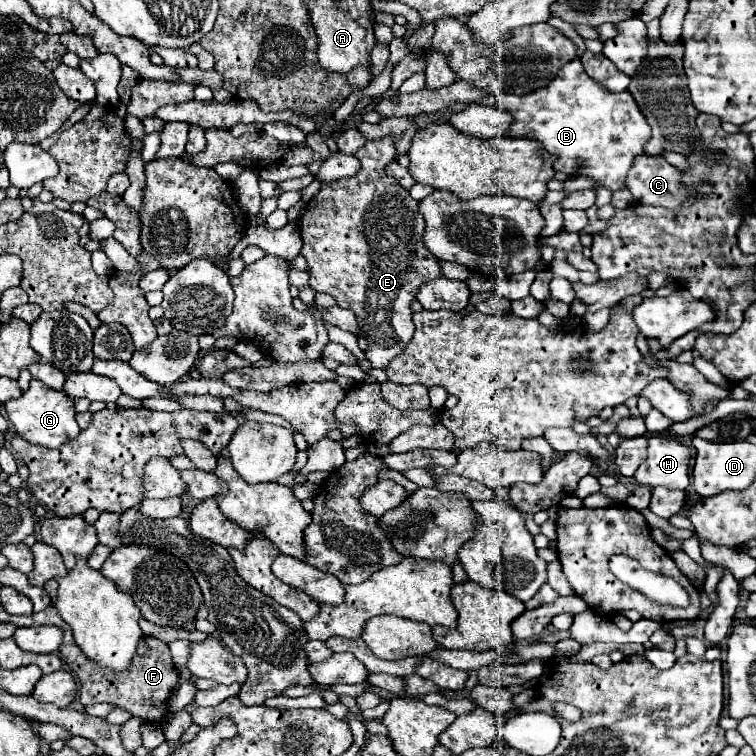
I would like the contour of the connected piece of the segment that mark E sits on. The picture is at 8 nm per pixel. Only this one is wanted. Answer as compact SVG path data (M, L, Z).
M393 136L369 140L355 156L361 162L359 172L353 178L321 184L321 190L313 196L311 204L307 204L307 210L299 220L303 238L301 254L307 260L309 286L317 292L331 294L341 308L355 312L359 330L369 342L365 350L367 360L373 368L387 370L389 362L403 354L405 346L411 342L415 330L411 322L411 302L423 282L441 276L441 262L423 244L425 220L419 214L419 202L411 198L395 178L387 178L385 174L385 166L397 158Z

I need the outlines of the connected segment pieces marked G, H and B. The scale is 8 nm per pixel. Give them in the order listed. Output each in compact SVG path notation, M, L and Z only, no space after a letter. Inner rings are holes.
M31 380L31 388L21 398L5 402L5 412L19 436L23 436L31 444L39 444L45 448L59 448L77 438L81 432L75 420L73 400L65 392L53 390L39 380Z
M651 436L647 460L637 468L635 480L641 486L667 486L687 490L689 486L689 448L673 438Z
M579 58L563 66L555 80L543 90L525 96L499 96L497 108L511 112L515 118L511 136L539 140L543 148L557 158L553 164L557 172L593 178L611 190L627 188L627 170L637 156L645 154L643 146L651 138L651 128L633 96L629 92L613 94L603 84L591 80Z

